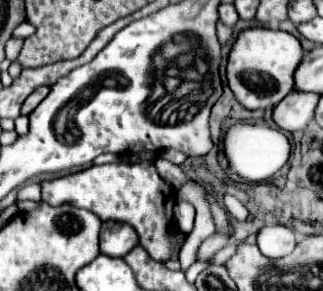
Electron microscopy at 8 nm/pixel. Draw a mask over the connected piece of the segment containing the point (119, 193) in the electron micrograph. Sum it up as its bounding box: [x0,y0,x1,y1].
[42,162,176,260]

